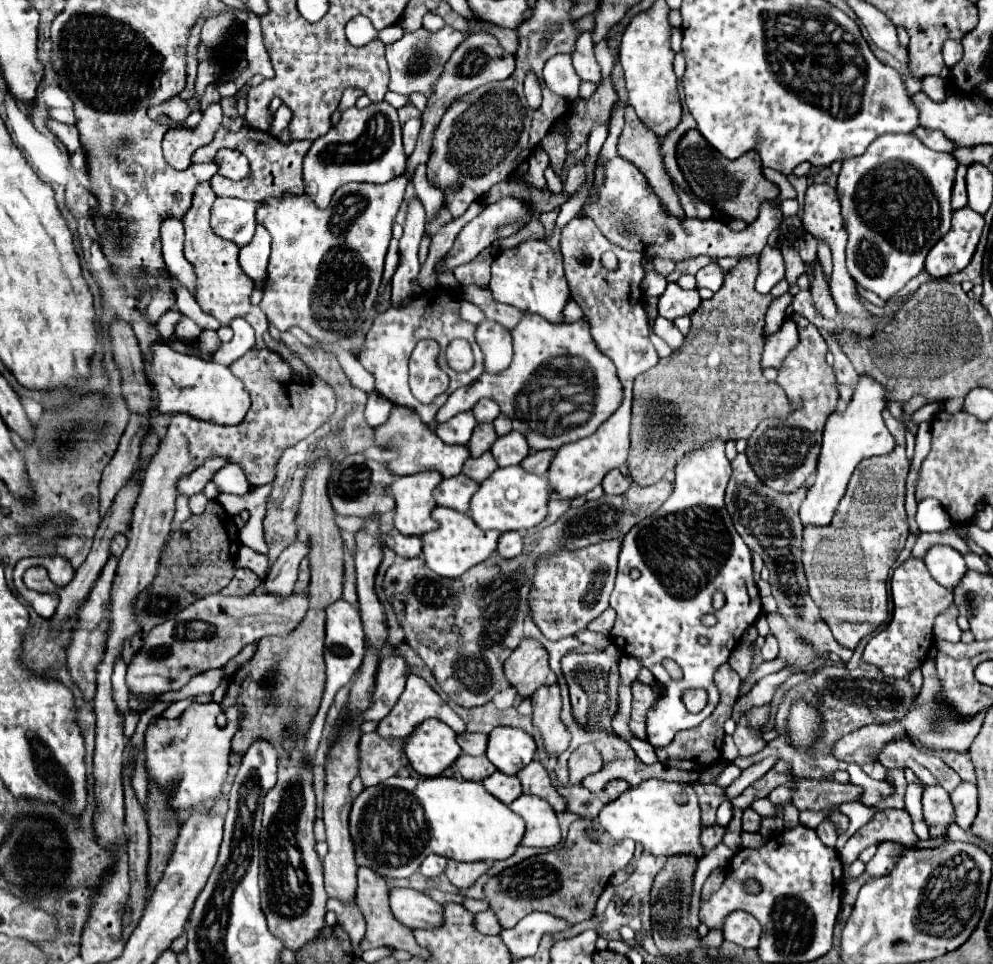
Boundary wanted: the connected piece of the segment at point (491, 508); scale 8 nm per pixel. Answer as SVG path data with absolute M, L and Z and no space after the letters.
M520 466L494 470L476 490L470 502L470 516L482 530L528 530L538 526L546 516L550 486L546 478L524 472Z

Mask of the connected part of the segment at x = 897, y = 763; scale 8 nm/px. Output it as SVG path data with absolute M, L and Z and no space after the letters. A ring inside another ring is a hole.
M908 738L886 744L878 756L878 762L888 768L910 768L922 780L922 784L938 784L948 792L956 790L956 786L962 782L950 766L934 756L934 752L914 746Z

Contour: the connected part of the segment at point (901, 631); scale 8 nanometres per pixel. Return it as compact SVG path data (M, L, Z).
M908 558L894 570L890 590L894 602L892 620L884 630L870 638L862 658L892 678L906 678L928 658L928 650L934 644L932 622L936 620L936 614L942 614L952 606L952 592L930 576L924 560L920 558Z

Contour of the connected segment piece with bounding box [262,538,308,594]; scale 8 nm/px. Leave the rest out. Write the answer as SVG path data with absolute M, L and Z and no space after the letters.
M298 538L292 546L288 546L280 558L274 562L274 566L268 570L266 580L262 582L264 592L268 594L292 594L296 576L298 576L298 564L308 554L308 540Z

